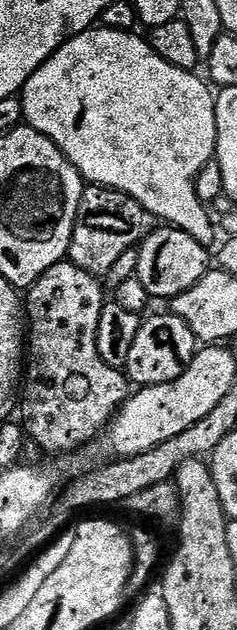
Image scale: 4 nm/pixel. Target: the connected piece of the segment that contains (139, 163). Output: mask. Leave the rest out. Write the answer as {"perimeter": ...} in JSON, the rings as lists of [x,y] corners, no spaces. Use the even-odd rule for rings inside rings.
{"perimeter":[[[100,25],[95,29],[86,30],[80,35],[74,35],[71,39],[67,39],[26,81],[22,92],[24,123],[34,128],[38,133],[45,135],[50,141],[54,141],[56,148],[76,166],[76,171],[89,184],[109,187],[122,192],[124,195],[129,195],[139,207],[144,208],[149,216],[157,215],[160,221],[182,229],[191,239],[197,239],[200,243],[212,245],[214,242],[213,244],[215,244],[217,242],[216,231],[212,228],[211,217],[208,216],[209,208],[199,201],[194,201],[194,188],[198,173],[207,163],[213,162],[216,154],[215,98],[213,92],[203,78],[201,78],[202,80],[199,79],[199,74],[183,71],[166,61],[162,61],[162,57],[158,57],[152,51],[152,46],[148,44],[147,38],[140,36],[139,39],[138,36],[139,34],[130,31],[115,31]]]}

